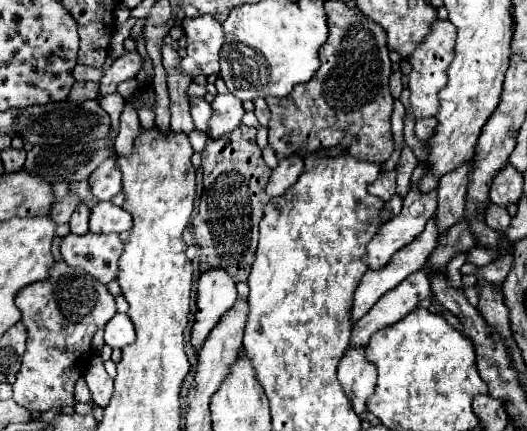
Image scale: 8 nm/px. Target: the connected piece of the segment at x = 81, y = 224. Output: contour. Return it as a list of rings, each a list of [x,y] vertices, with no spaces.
[[[79,204],[77,210],[75,210],[73,216],[71,216],[71,222],[69,222],[71,232],[77,234],[77,236],[87,234],[87,232],[89,232],[89,230],[87,230],[87,220],[89,220],[89,208],[87,208],[85,204]]]

